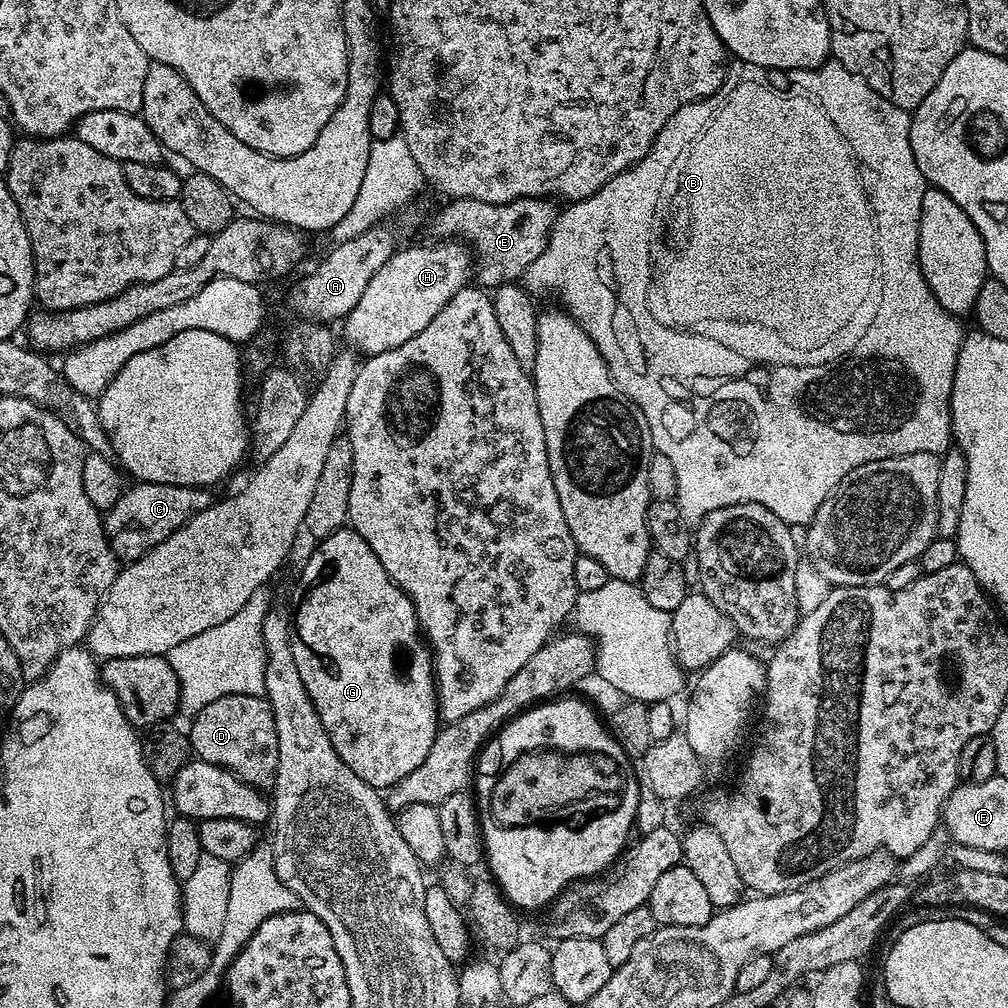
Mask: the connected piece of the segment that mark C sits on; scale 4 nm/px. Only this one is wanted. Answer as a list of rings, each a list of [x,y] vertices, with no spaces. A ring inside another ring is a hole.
[[[133,483],[125,487],[118,502],[114,502],[114,506],[107,509],[103,517],[108,545],[121,561],[134,561],[146,555],[149,550],[158,546],[166,538],[170,538],[170,534],[178,531],[194,514],[208,509],[214,503],[212,494],[209,489],[200,487]]]

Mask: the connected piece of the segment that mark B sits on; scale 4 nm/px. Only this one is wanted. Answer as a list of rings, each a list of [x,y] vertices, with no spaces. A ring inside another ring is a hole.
[[[829,58],[815,70],[788,70],[778,68],[759,68],[756,64],[736,62],[729,67],[728,76],[724,84],[713,96],[705,96],[703,100],[696,100],[687,104],[674,113],[662,126],[658,138],[652,148],[637,164],[620,172],[610,182],[606,182],[594,194],[584,200],[573,200],[568,208],[559,213],[556,224],[548,239],[546,250],[538,254],[534,262],[525,270],[522,277],[523,287],[529,293],[557,292],[560,295],[559,303],[566,309],[568,315],[586,330],[586,334],[598,346],[602,354],[608,373],[621,392],[642,410],[648,423],[650,438],[655,451],[666,454],[666,458],[674,466],[674,474],[678,477],[678,490],[675,502],[688,519],[689,525],[699,525],[700,520],[710,510],[718,510],[722,506],[734,506],[742,502],[754,502],[766,506],[766,510],[774,510],[778,518],[782,518],[788,525],[812,523],[818,506],[842,482],[842,478],[850,471],[850,462],[856,468],[854,456],[850,450],[868,450],[868,452],[893,452],[896,456],[918,454],[919,452],[934,452],[943,454],[953,443],[952,439],[952,387],[954,386],[954,370],[958,362],[958,350],[966,335],[965,329],[960,329],[961,321],[945,310],[938,302],[938,298],[930,290],[926,278],[920,273],[920,259],[918,258],[918,230],[920,229],[920,215],[922,214],[922,194],[926,187],[924,176],[918,170],[918,162],[914,162],[914,150],[910,150],[911,115],[905,109],[894,106],[882,94],[878,94],[864,81],[861,76],[855,76],[846,66],[842,66],[835,58]]]

